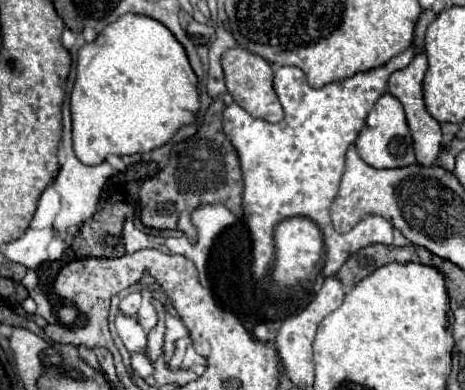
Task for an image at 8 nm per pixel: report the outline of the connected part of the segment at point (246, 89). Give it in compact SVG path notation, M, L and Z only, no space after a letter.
M230 48L222 54L222 68L224 68L224 80L226 80L228 94L234 98L234 102L238 106L242 106L246 112L250 112L252 116L262 118L266 122L282 120L282 106L272 88L274 72L272 72L272 66L264 58L252 54L244 48Z

